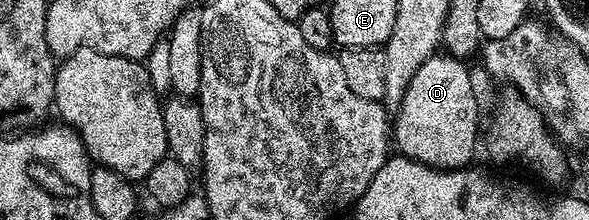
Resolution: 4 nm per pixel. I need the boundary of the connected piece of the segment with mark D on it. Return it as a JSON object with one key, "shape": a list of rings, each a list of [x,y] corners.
{"shape":[[[435,53],[408,81],[408,89],[404,93],[404,101],[396,108],[392,119],[392,143],[407,159],[435,167],[441,171],[458,171],[461,167],[471,166],[474,146],[480,143],[480,127],[478,131],[478,110],[480,104],[476,93],[472,93],[471,82],[468,81],[467,64],[461,59],[445,53]]]}

